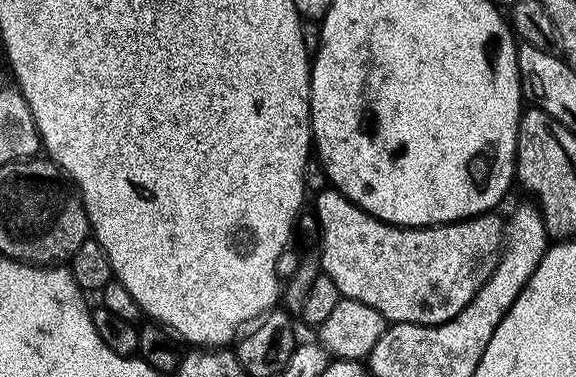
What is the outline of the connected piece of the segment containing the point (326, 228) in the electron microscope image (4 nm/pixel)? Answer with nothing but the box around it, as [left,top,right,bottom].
[316,190,506,327]

